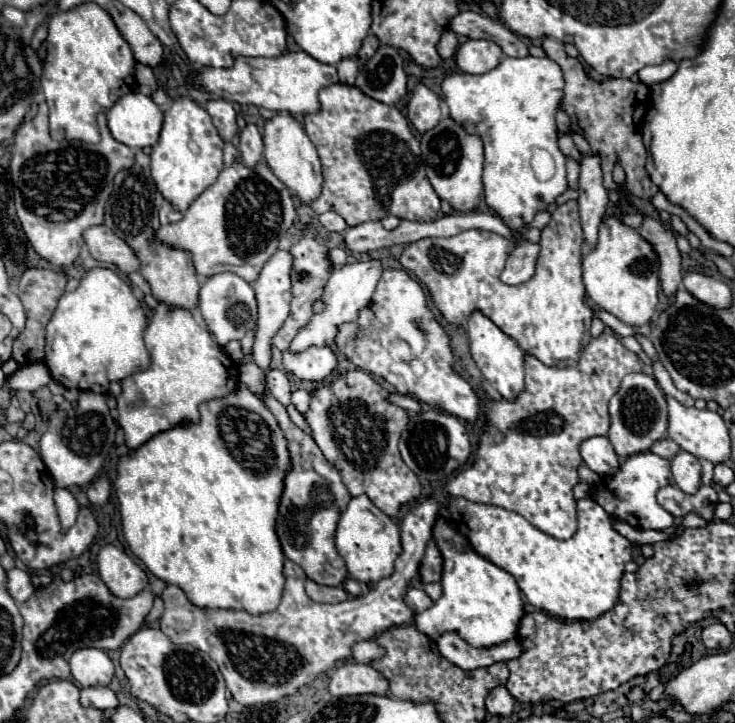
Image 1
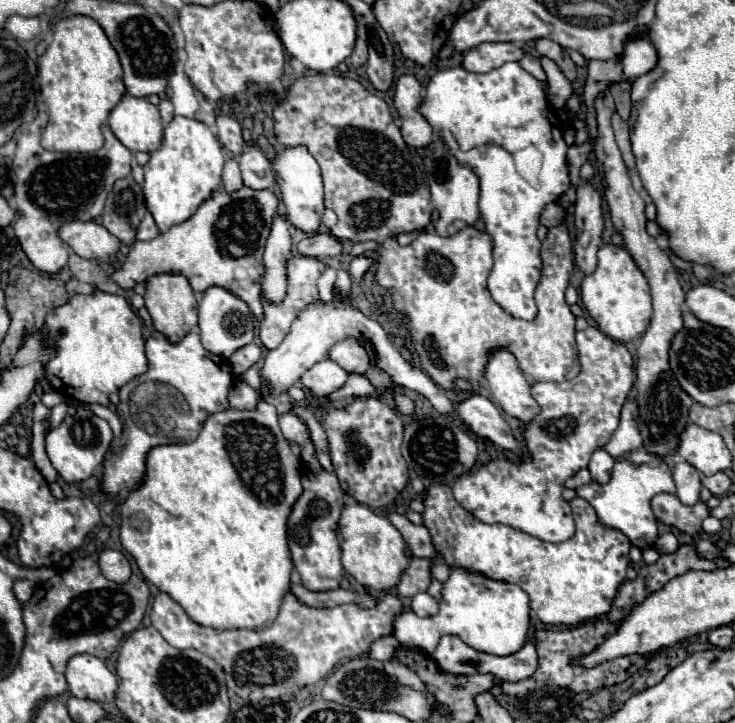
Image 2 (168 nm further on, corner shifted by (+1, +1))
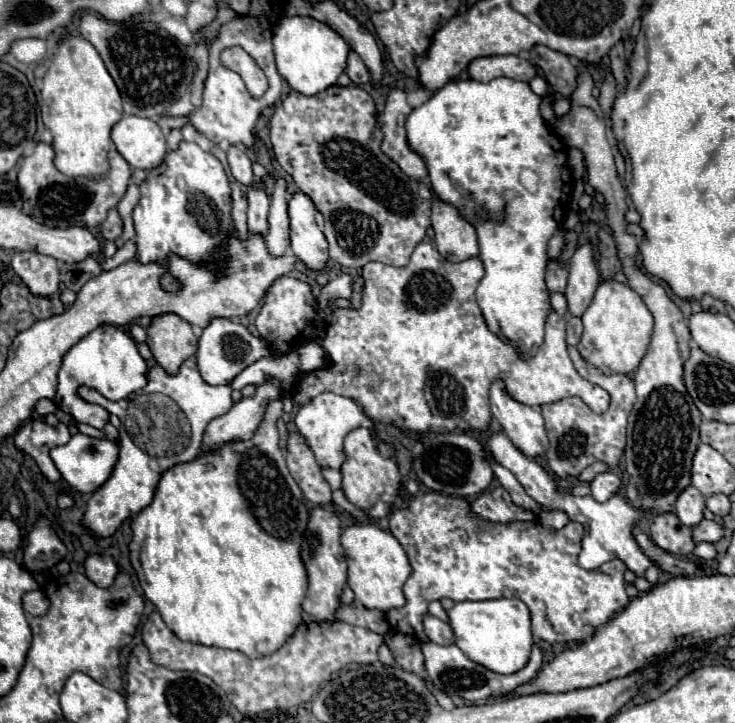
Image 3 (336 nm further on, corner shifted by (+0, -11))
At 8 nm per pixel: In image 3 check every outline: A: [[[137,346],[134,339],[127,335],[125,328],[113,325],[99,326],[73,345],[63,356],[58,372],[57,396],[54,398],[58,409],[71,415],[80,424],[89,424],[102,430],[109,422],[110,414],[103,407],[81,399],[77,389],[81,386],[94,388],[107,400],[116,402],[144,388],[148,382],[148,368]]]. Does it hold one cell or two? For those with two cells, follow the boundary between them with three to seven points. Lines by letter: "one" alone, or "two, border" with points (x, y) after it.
A: one

